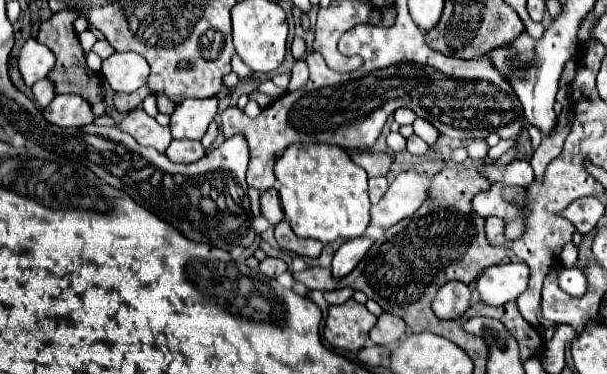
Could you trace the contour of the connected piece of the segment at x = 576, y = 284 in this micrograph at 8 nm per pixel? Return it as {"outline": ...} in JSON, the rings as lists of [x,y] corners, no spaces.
{"outline":[[[559,267],[559,287],[573,297],[585,295],[587,291],[585,273],[579,267]]]}

